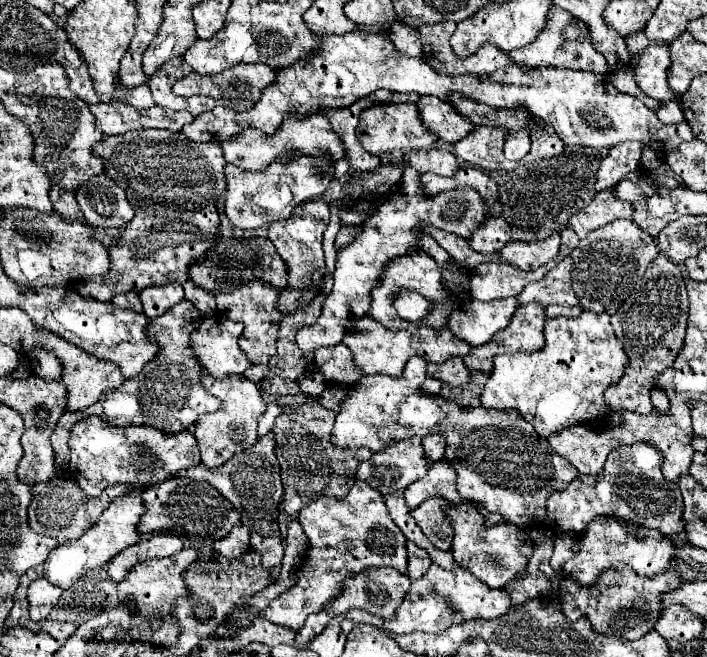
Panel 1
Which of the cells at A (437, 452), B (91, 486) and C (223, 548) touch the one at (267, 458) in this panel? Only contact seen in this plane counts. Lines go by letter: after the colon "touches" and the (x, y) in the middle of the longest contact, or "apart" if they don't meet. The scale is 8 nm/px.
A: apart
B: touches (185, 468)
C: touches (249, 534)

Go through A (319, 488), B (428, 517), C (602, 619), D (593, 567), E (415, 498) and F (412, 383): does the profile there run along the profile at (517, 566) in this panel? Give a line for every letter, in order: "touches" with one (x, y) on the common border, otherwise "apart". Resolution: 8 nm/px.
A: apart
B: touches (451, 525)
C: apart
D: apart
E: touches (458, 504)
F: touches (517, 525)

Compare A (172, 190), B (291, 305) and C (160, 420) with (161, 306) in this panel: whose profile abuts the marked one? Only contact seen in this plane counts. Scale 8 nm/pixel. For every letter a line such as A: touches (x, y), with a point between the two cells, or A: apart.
A: touches (161, 284)
B: apart
C: touches (167, 310)

